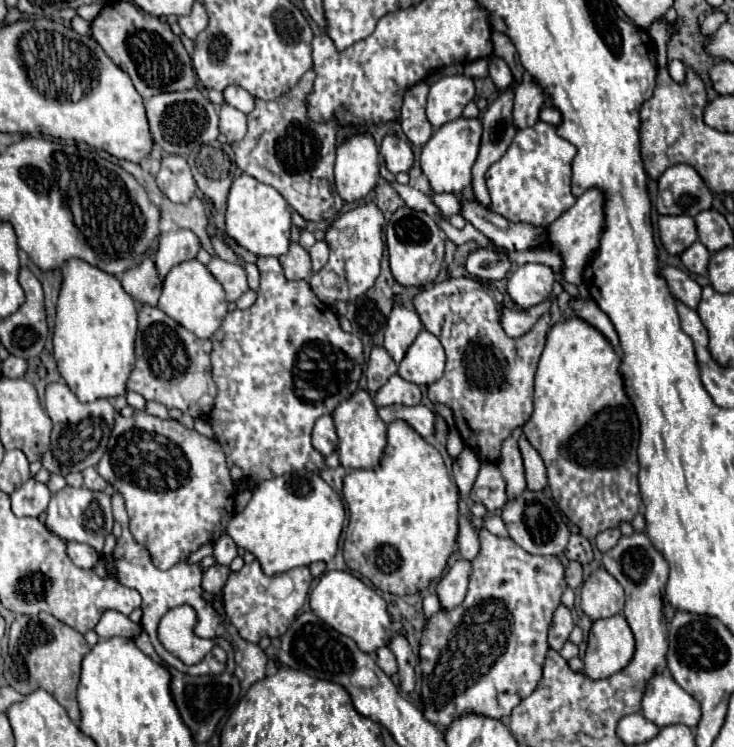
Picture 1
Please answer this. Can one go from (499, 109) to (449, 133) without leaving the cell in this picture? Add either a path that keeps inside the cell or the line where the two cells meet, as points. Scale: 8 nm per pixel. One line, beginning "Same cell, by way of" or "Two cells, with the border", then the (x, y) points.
Two cells, with the border (471, 184), (471, 171), (474, 162), (478, 157), (479, 149), (481, 146), (482, 123), (480, 118)

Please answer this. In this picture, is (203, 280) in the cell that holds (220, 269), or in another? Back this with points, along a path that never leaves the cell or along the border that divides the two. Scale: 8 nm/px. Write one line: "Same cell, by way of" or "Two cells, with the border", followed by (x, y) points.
Two cells, with the border (206, 266), (208, 272), (222, 285), (226, 300), (229, 303)

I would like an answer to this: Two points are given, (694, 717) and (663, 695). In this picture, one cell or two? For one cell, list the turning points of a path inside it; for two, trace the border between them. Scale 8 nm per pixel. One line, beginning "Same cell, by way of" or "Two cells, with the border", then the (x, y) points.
Same cell, by way of (679, 704)

